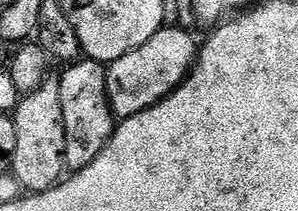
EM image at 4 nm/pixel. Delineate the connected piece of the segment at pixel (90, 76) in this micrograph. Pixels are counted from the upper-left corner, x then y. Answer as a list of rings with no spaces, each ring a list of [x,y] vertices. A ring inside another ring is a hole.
[[[77,60],[67,67],[65,74],[59,75],[62,92],[62,124],[66,128],[66,148],[64,164],[69,171],[86,168],[106,148],[118,125],[112,112],[112,105],[106,92],[108,71],[105,63],[91,60]]]

